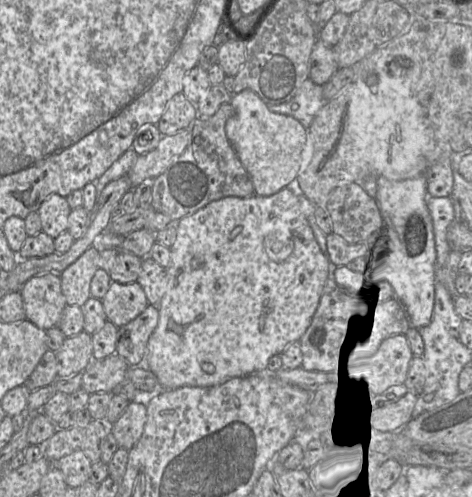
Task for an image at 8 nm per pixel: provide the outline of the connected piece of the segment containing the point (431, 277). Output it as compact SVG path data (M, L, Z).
M426 175L401 181L380 176L377 185L375 199L386 236L384 253L376 263L360 272L347 266L333 267L332 277L339 287L352 295L372 293L380 287L390 288L404 307L412 328L419 330L431 322L437 282L434 226L427 205Z

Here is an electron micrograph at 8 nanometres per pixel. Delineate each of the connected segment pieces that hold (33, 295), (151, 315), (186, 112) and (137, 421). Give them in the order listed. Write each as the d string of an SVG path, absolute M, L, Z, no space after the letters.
M47 272L33 276L19 292L27 320L43 330L58 326L67 305L61 290L60 273Z
M149 305L139 316L119 327L116 354L131 367L143 365L150 336L159 322L159 309Z
M181 93L169 100L157 127L163 136L172 135L190 127L198 117L196 104Z
M133 400L127 409L112 424L112 434L119 448L132 449L141 438L147 420L147 406L144 400Z

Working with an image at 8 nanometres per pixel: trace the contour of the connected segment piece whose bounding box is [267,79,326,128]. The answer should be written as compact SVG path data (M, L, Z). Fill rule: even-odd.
M307 79L300 85L291 100L280 105L267 106L270 111L291 116L308 128L325 102L322 86Z

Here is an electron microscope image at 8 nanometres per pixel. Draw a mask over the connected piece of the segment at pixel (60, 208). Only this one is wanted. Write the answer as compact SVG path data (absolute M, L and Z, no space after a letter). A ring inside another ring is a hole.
M52 194L42 202L37 213L41 220L42 232L56 238L68 229L68 218L72 208L66 197Z

